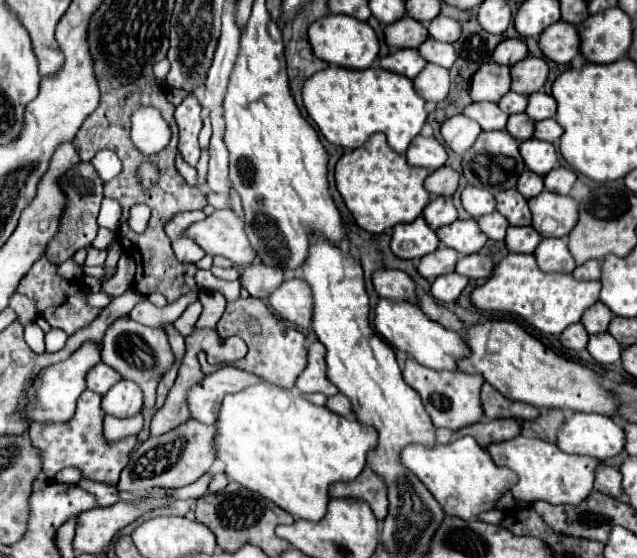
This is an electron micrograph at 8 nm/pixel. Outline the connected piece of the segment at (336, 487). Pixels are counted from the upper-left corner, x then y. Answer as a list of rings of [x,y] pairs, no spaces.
[[[369,466],[363,468],[363,472],[351,480],[351,482],[335,482],[329,486],[331,498],[361,498],[365,500],[377,520],[383,520],[387,516],[389,500],[387,500],[387,484],[383,484],[383,478],[379,478]]]

